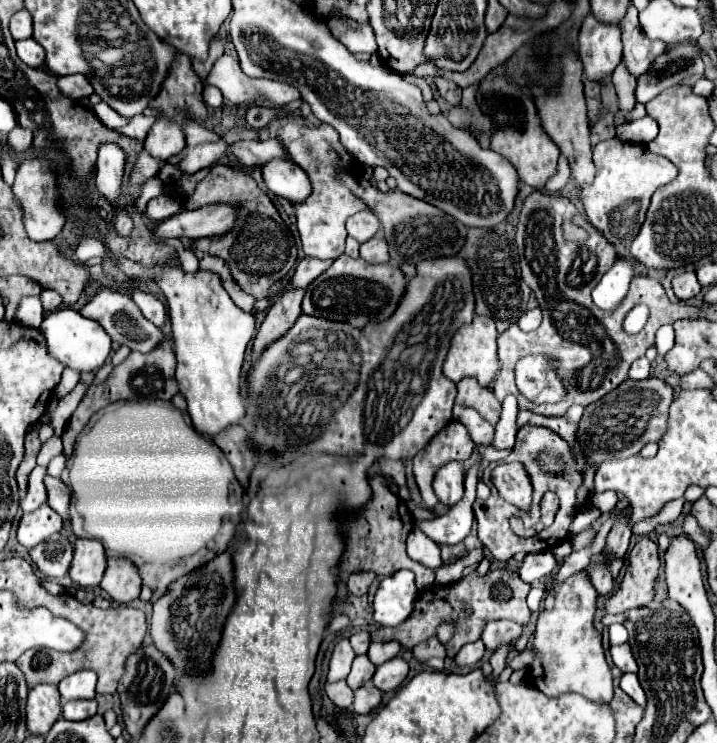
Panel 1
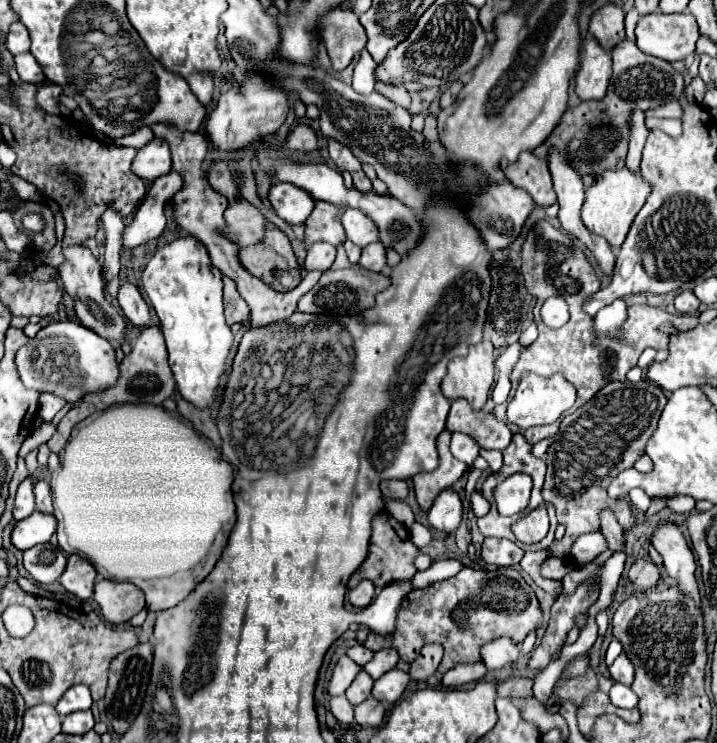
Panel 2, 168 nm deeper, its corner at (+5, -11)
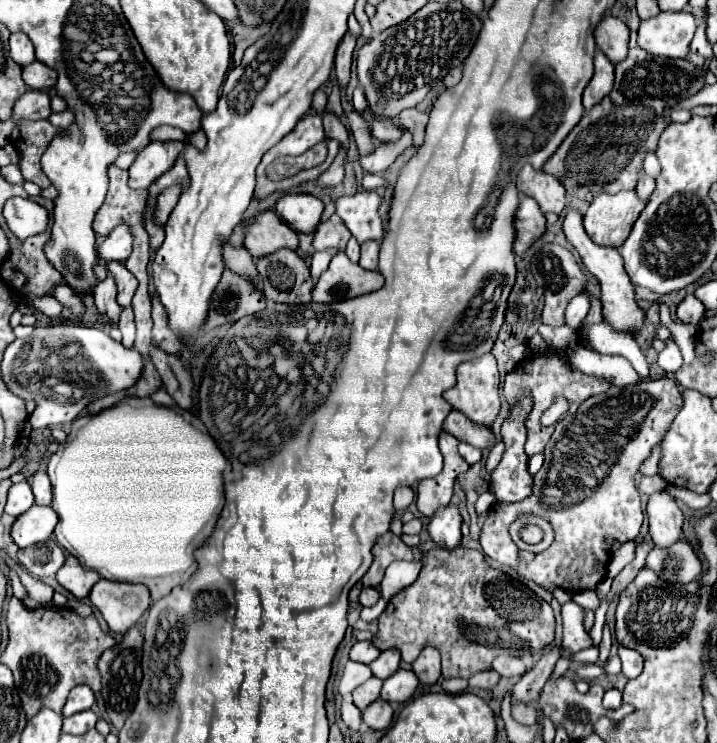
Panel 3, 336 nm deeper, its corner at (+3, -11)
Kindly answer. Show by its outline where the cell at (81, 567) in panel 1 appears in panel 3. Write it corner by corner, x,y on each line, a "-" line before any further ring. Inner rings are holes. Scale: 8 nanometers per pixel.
67,556
65,564
57,572
57,582
65,590
69,590
75,598
87,598
97,580
101,580
101,576
97,576
97,572
85,568
75,556

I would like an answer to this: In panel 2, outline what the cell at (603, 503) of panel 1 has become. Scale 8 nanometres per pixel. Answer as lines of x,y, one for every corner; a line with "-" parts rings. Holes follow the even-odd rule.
609,512
601,514
601,534
605,536
607,544
609,544
609,550
613,552
621,552
625,550
625,534
623,534
623,528
619,528
617,520
613,516
609,516

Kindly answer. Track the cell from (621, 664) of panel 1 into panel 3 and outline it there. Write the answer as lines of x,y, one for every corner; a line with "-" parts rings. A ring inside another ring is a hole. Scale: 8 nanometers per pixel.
619,646
619,658
623,662
623,670
621,672
629,680
635,678
637,674
641,674
641,670
643,670
643,658
641,658
641,654
637,650
629,650
625,646

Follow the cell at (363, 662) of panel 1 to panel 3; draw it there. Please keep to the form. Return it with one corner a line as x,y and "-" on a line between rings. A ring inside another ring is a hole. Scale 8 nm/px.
369,678
365,684
361,684
359,688
353,690
353,704
359,710
365,710
371,702
375,702
379,698
379,690
381,690
381,680
379,678

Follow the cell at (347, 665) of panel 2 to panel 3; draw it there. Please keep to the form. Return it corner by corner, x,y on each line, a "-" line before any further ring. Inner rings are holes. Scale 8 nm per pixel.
347,662
345,664
345,670
343,670
343,678
339,682
339,694
345,696
349,692
353,692
357,686
361,686
365,680
369,680
373,674
371,674
371,668
367,664
359,664
359,662

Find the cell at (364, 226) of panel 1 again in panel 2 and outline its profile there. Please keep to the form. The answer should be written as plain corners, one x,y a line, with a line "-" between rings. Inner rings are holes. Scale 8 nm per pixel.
347,208
341,222
343,222
343,228
345,228
347,240
357,244
359,248
365,248
367,244
379,240
379,230
377,230
375,222
357,208

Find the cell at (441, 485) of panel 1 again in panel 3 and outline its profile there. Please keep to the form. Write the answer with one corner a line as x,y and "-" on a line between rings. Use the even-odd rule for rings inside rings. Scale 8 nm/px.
447,504
433,514
427,530
435,544
451,550
457,548
461,542
461,524
463,518
459,514
459,508
455,504

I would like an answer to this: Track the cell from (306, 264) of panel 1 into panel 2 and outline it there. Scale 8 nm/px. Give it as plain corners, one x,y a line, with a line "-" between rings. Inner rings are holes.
311,244
305,258
305,270
327,270
335,262
335,248
331,244

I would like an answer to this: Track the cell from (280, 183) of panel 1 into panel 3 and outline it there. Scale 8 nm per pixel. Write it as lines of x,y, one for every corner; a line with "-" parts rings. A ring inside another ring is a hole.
287,192
275,204
275,212
295,232
313,234
317,224
319,224
321,212
323,212
323,202
317,196
311,196
311,194

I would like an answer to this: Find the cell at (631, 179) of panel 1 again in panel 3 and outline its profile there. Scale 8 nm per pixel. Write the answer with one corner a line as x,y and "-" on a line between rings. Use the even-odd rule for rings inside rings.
635,190
599,194
583,216
583,228
595,244
619,248
643,208
645,200
641,200

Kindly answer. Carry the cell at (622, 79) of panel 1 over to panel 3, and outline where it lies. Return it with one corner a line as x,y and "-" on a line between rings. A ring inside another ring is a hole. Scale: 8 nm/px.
641,170
641,174
639,174
639,182
637,182
637,194
639,194
639,198
643,198
643,200
649,200
649,196
651,196
651,192
653,192
653,184
655,184
655,180
653,178
649,178
647,174
645,174
645,170

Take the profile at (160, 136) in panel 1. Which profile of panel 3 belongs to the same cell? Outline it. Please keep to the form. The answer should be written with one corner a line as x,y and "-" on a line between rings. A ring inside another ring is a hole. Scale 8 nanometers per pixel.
151,142
139,150
135,162
129,168
131,188
149,188
161,174
165,174
179,152
185,148
183,142

